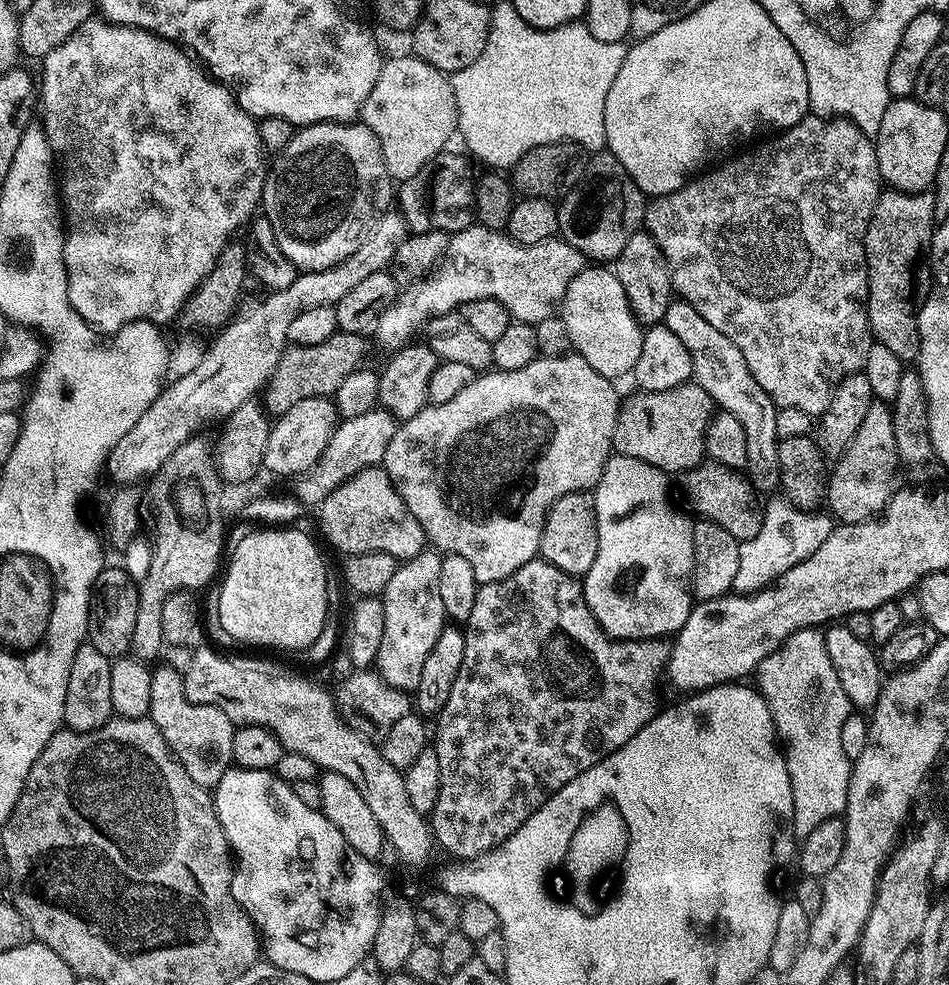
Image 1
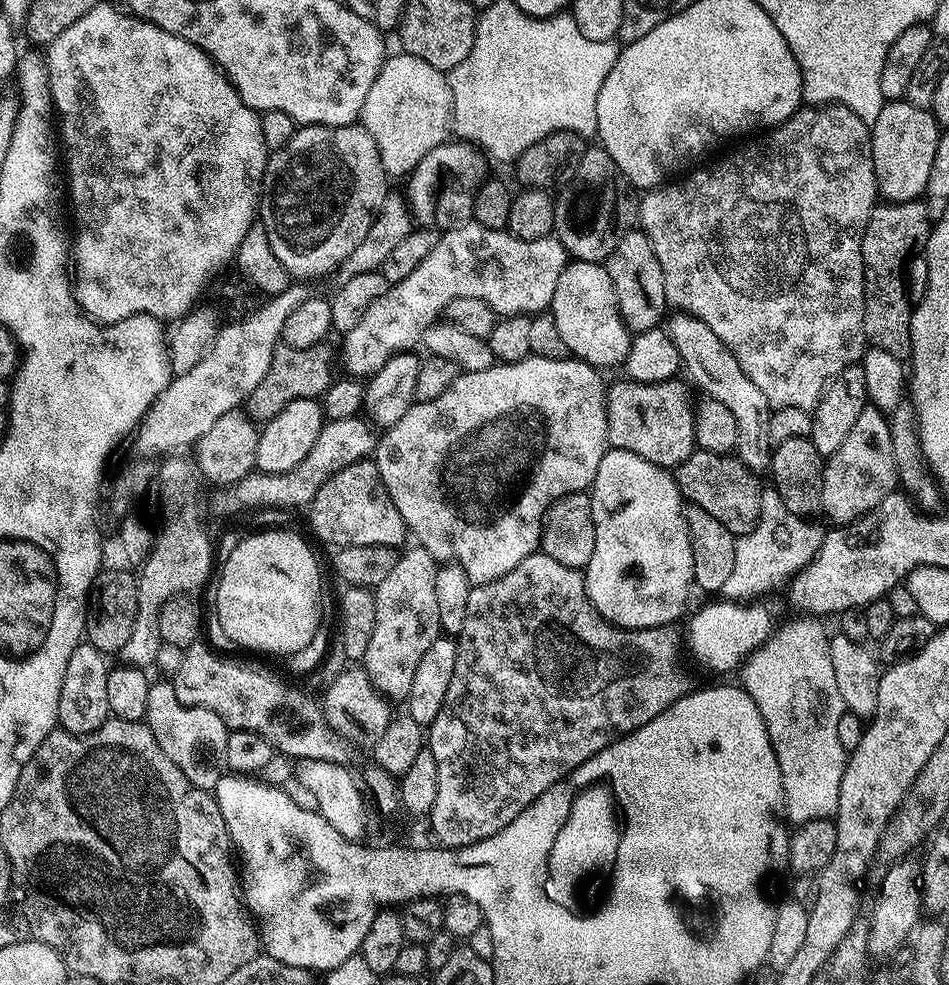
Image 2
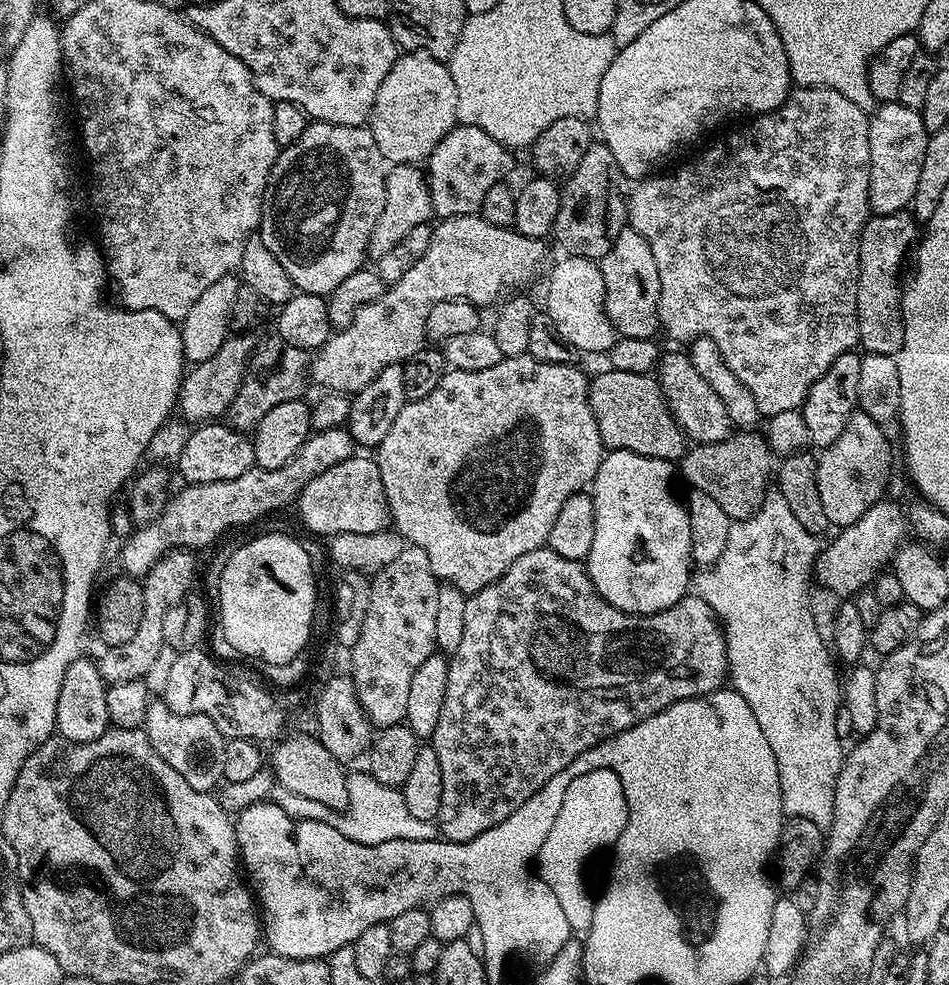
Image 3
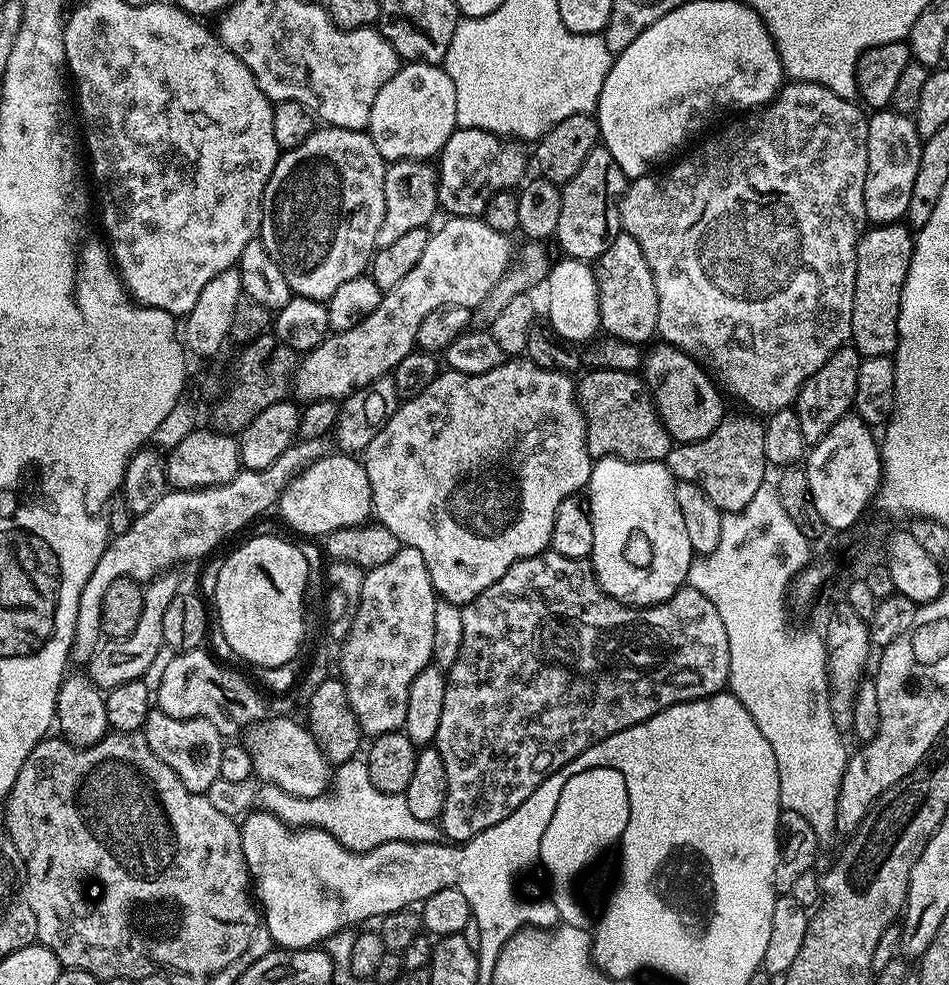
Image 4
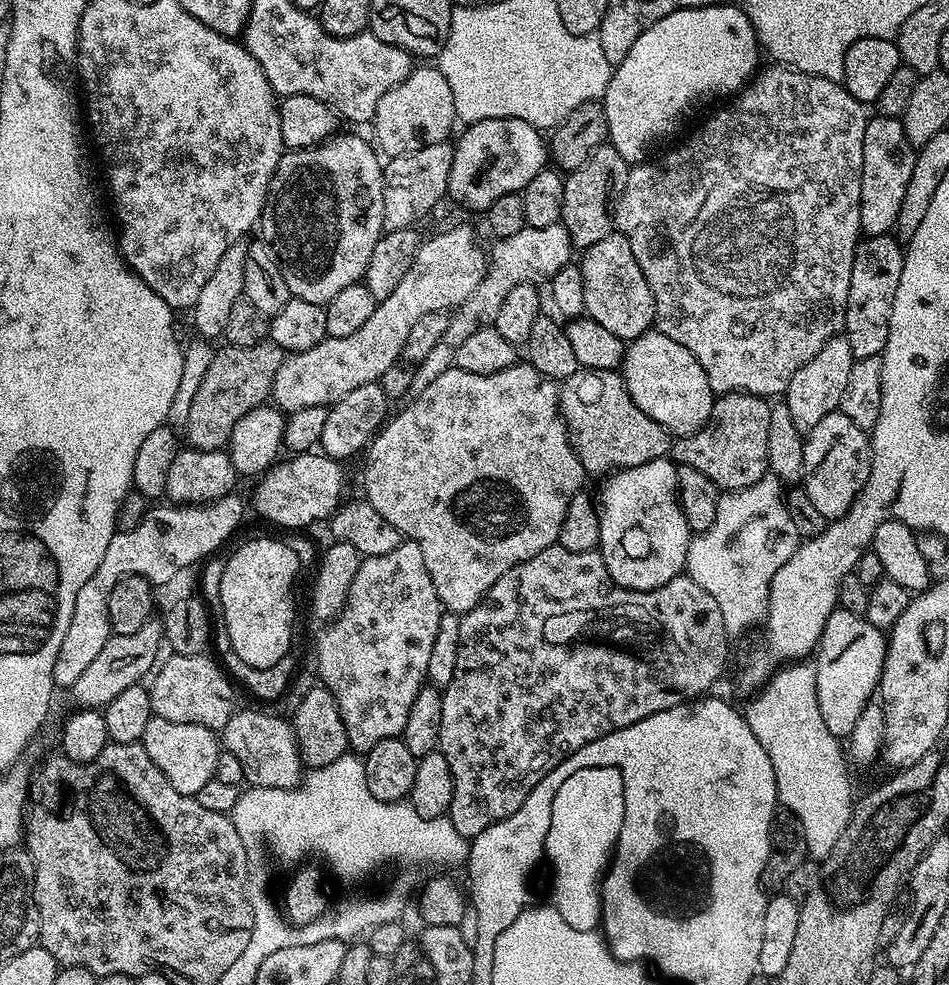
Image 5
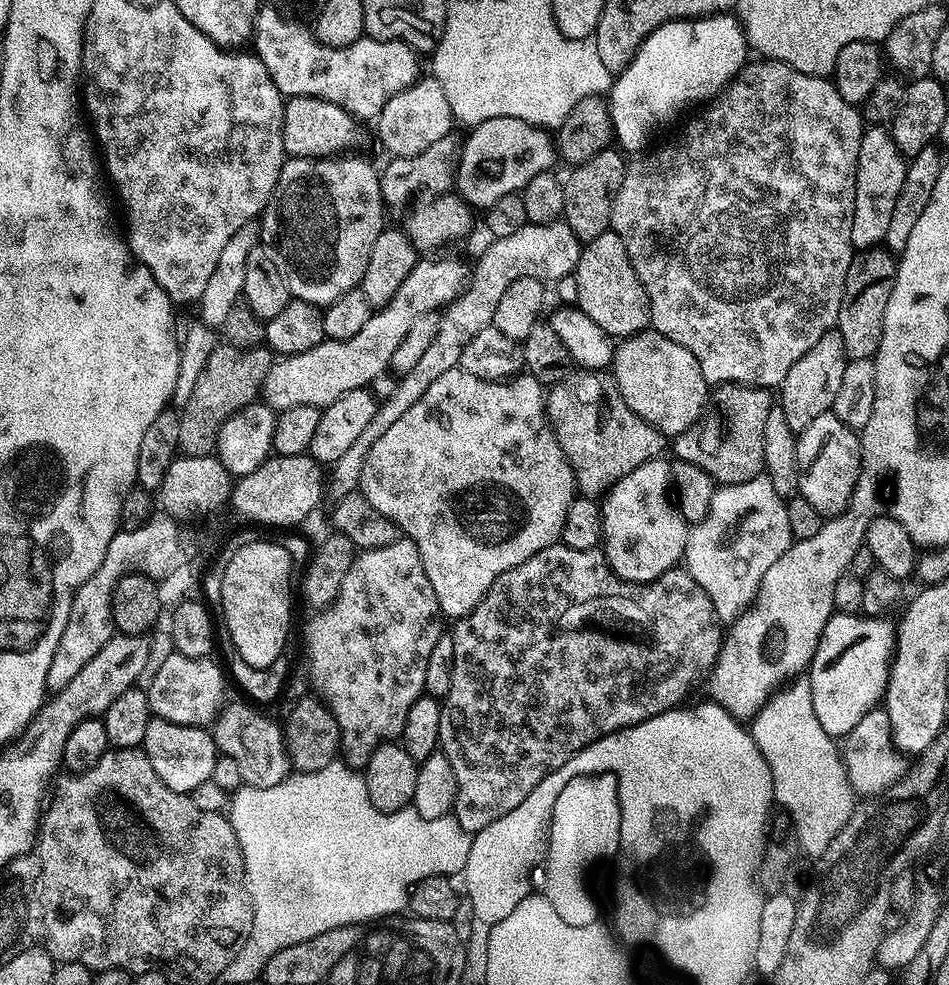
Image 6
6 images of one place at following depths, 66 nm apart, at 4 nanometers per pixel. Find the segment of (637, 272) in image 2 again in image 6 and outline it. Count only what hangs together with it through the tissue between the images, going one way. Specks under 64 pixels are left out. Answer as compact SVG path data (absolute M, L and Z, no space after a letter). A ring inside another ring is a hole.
M603 232L581 247L574 281L577 288L575 307L581 308L590 322L598 322L608 336L627 338L649 327L648 295L618 233Z

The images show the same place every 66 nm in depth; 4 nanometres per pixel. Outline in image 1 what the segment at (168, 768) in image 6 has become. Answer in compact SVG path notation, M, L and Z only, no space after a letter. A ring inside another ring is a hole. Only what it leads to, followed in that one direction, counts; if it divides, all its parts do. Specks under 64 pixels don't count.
M167 666L152 668L150 686L150 718L158 726L168 750L181 766L202 787L215 789L232 764L232 719L221 708L209 704L195 704L186 698L181 673Z

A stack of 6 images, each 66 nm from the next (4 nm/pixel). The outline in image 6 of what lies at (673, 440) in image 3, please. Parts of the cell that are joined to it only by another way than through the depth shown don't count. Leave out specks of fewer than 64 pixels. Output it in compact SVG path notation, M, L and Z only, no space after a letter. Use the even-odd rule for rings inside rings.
M573 370L569 372L566 378L562 378L547 389L546 411L548 425L552 427L558 446L562 446L562 454L570 462L572 472L576 476L579 495L593 498L603 497L619 480L626 478L630 470L638 470L638 466L651 460L661 459L665 455L664 433L650 426L650 422L646 422L641 416L634 414L630 406L626 406L622 394L616 389L615 380L607 371Z

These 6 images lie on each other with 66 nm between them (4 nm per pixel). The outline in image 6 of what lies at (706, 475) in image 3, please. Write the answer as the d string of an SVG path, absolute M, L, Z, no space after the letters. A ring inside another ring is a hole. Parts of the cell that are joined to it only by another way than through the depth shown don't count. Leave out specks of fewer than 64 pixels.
M753 384L715 385L710 396L710 411L671 441L671 451L672 448L676 451L675 459L702 466L717 485L750 482L750 478L764 472L762 429L773 406L774 396L769 389L756 388Z

